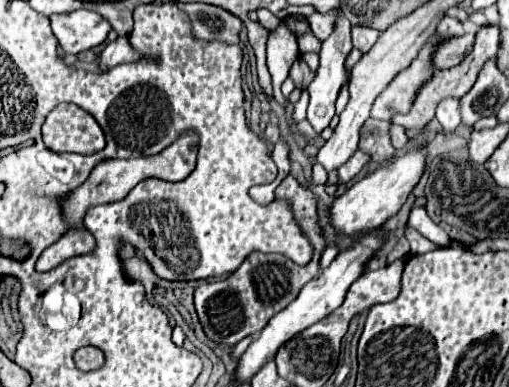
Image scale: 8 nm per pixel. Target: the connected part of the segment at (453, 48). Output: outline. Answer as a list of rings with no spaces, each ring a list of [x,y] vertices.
[[[470,33],[456,37],[454,41],[444,41],[434,55],[436,69],[456,67],[472,51],[472,45],[474,45],[474,35],[470,35]]]

